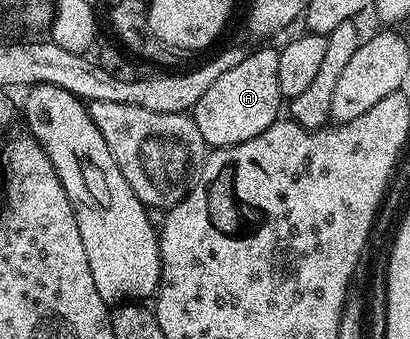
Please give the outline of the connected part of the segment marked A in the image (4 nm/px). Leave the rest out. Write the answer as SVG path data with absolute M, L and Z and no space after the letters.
M276 47L261 48L258 52L250 51L239 66L220 75L191 109L193 120L199 126L199 134L203 134L210 149L247 142L247 138L263 134L263 130L267 130L267 126L271 126L279 118L280 112L277 111L280 108L282 111L283 97L279 90L277 53Z

